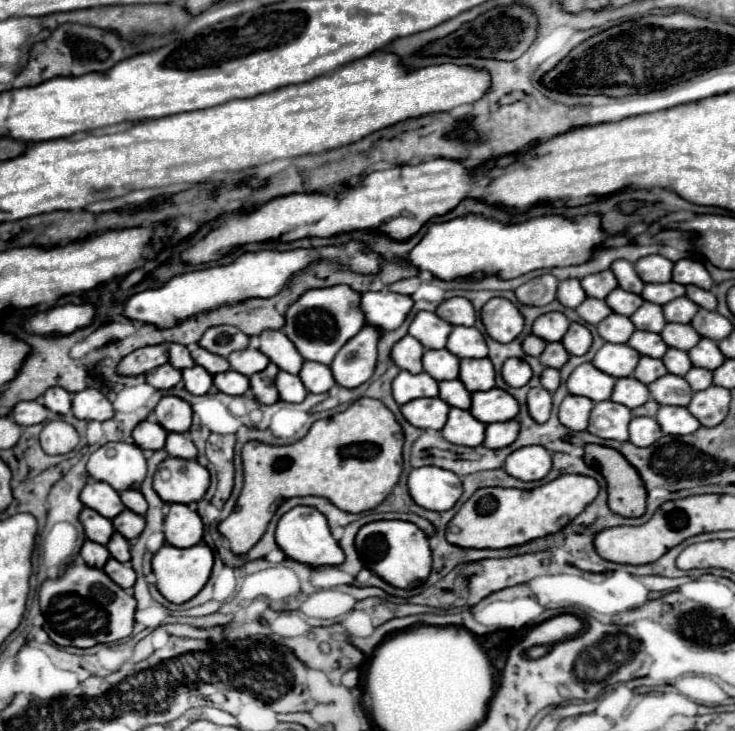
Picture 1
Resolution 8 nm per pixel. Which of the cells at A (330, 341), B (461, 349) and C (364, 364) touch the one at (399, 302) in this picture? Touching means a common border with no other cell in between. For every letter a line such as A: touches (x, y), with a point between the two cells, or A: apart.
A: touches (362, 310)
B: apart
C: touches (375, 326)

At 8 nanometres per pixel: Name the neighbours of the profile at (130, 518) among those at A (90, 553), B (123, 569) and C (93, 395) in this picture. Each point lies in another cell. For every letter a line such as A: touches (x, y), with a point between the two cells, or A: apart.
A: apart
B: apart
C: apart

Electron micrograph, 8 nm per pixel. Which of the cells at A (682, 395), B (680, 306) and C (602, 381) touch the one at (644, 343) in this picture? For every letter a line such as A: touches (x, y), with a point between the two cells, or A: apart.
A: apart
B: apart
C: apart

